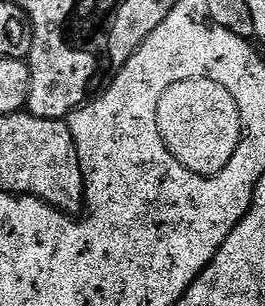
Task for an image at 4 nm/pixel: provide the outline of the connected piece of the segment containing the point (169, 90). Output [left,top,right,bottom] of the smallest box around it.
[155,78,243,182]

